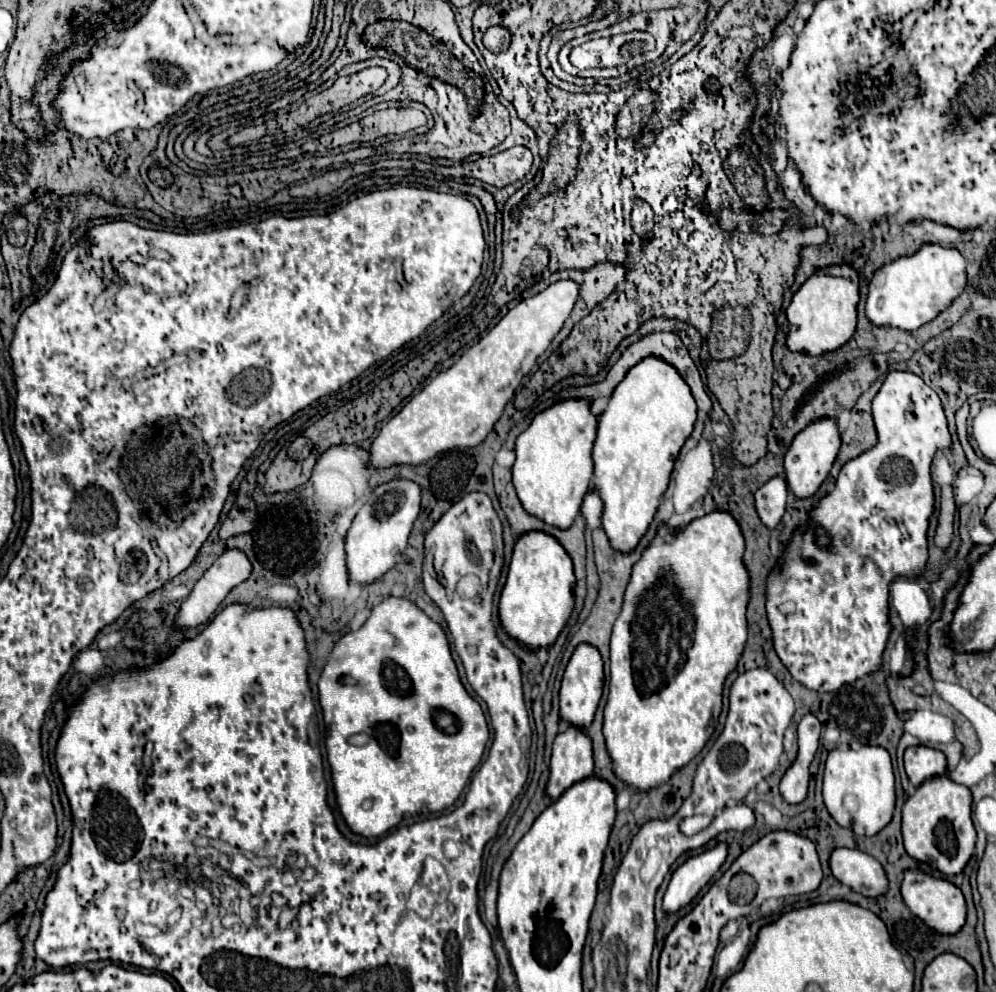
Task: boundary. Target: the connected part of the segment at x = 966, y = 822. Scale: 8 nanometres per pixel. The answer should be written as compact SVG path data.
M946 774L922 782L902 808L902 836L906 852L938 868L944 874L958 874L970 860L976 842L976 830L970 818L972 796L962 784L952 782Z

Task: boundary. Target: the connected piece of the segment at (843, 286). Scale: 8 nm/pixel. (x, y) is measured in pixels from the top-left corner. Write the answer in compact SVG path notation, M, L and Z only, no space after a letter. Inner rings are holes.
M834 264L818 268L800 286L800 290L792 298L792 304L786 310L788 322L792 324L786 340L788 348L818 356L846 344L856 330L856 306L860 300L858 282L860 274L852 264Z

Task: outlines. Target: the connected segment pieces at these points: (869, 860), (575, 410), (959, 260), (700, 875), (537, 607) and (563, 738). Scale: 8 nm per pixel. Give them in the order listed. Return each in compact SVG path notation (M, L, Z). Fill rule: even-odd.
M834 848L830 854L830 870L836 880L864 896L880 896L886 892L888 880L878 860L866 852L852 848Z
M586 398L560 400L536 414L516 440L516 462L512 466L516 494L530 514L558 528L568 528L574 522L594 476L592 444L598 418L590 406Z
M926 242L918 252L900 256L874 272L866 300L866 316L876 326L916 330L938 316L966 286L966 262L956 248Z
M718 844L712 850L688 858L672 874L672 880L664 896L664 910L674 912L686 906L710 882L710 878L724 864L724 860L726 860L726 844Z
M526 532L514 544L508 578L500 596L500 622L504 630L526 648L538 650L554 644L574 608L574 568L564 546L546 532Z
M570 724L568 730L560 732L554 740L546 794L556 800L574 782L588 778L592 774L594 774L592 740L588 740L588 734L582 728L572 728Z

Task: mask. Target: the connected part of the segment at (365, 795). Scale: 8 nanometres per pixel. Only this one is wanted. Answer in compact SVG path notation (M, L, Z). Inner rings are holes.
M384 598L372 608L364 626L344 634L322 670L318 690L328 726L326 752L336 800L346 824L356 834L378 838L404 814L418 816L452 806L482 760L490 736L484 712L460 682L446 632L410 598ZM360 732L370 734L372 740L366 746L348 744L348 738Z

